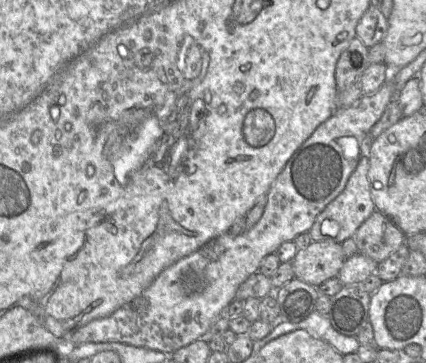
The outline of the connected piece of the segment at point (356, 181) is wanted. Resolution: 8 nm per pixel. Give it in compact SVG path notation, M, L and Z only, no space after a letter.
M363 155L350 175L343 191L316 217L308 232L312 241L332 241L335 243L342 243L353 237L357 229L375 211L375 205L372 200L370 183L368 180L368 170L369 157L368 155Z

